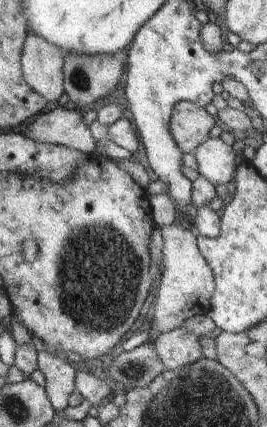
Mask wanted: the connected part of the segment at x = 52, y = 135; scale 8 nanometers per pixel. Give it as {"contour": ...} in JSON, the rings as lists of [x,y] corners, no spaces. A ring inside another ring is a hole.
{"contour":[[[58,106],[48,113],[40,113],[21,134],[34,142],[58,144],[93,155],[97,142],[90,134],[83,117],[84,113],[82,108],[72,110]]]}

